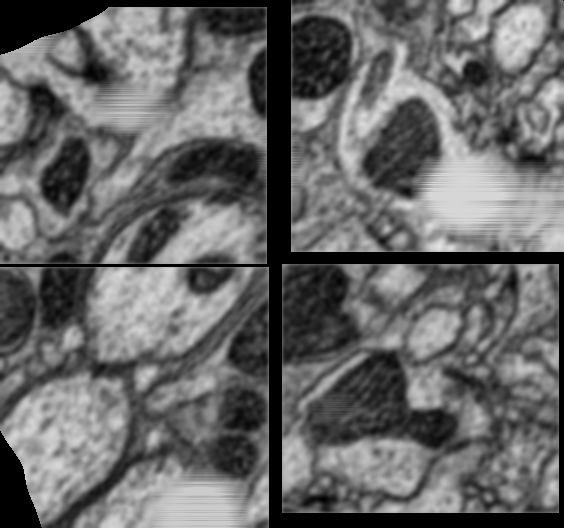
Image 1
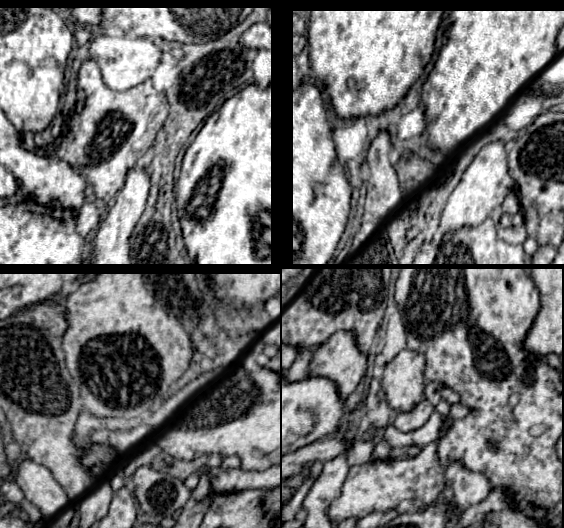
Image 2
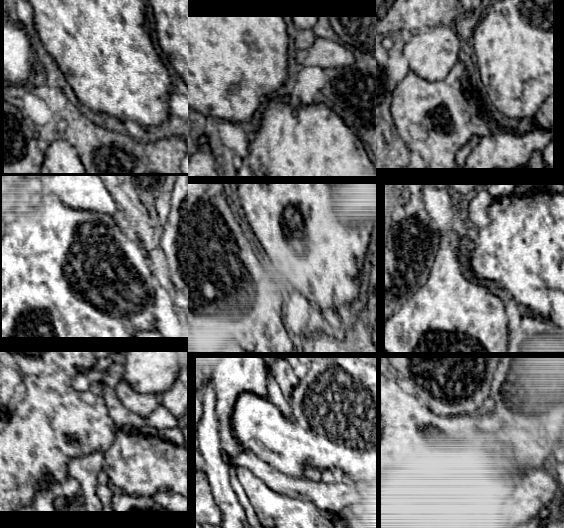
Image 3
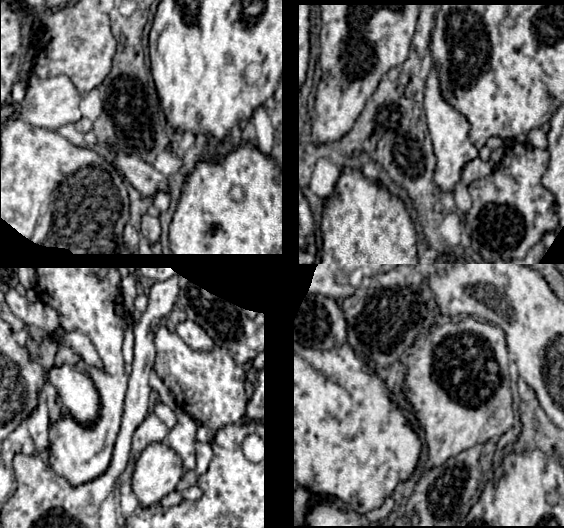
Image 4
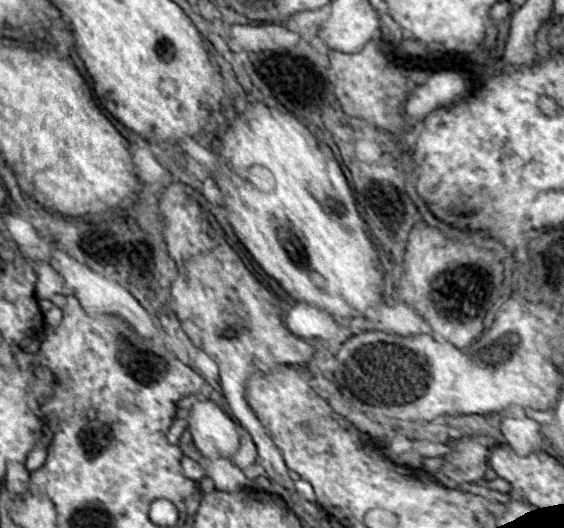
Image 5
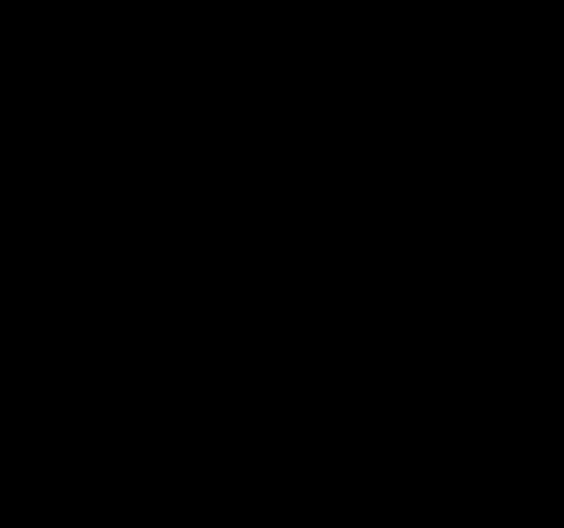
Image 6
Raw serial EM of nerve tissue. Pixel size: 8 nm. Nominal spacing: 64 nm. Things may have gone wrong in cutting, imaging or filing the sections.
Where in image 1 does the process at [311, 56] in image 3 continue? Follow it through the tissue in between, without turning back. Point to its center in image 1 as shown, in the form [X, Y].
[49, 353]

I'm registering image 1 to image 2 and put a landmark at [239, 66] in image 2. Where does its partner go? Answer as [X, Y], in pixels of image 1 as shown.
[67, 311]

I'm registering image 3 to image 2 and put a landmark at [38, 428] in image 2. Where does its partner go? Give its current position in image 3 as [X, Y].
[534, 432]

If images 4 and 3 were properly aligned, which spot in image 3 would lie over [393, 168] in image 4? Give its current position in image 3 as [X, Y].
[121, 150]

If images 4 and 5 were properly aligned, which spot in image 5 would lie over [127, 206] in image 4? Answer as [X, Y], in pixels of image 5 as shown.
[228, 4]

